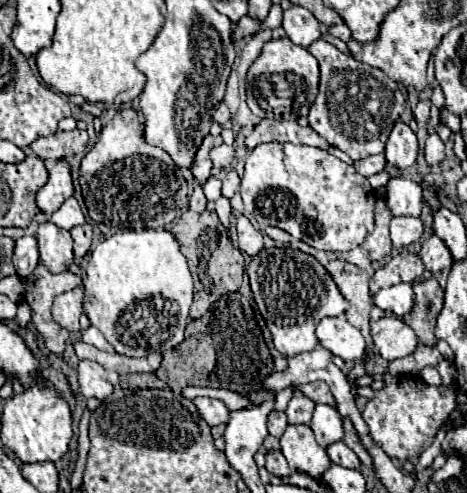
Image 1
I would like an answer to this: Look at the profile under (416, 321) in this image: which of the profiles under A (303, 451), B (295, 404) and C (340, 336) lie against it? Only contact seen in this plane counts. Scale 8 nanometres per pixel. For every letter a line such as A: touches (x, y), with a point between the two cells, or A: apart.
A: apart
B: apart
C: apart

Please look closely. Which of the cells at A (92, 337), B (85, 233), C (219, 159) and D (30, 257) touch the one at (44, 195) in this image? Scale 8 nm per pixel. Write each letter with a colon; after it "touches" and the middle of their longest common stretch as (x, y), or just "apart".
A: apart
B: apart
C: apart
D: apart

